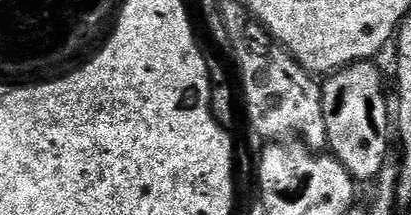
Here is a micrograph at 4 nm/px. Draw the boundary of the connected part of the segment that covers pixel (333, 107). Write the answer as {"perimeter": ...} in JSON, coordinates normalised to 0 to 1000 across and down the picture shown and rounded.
{"perimeter":[[[908,279],[869,284],[820,321],[781,381],[800,707],[871,851],[912,837],[954,660],[954,488],[939,474],[929,340],[910,298]]]}

